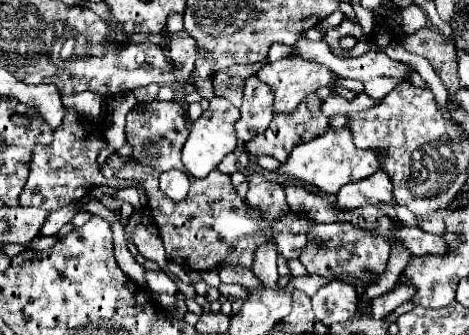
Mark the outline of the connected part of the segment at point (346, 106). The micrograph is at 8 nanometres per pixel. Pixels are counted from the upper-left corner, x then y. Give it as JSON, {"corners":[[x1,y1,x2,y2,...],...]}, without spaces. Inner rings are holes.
{"corners":[[328,96,326,102,322,104,322,112,326,116,334,116,334,114,350,114,352,110,352,102,344,100,340,96]]}

